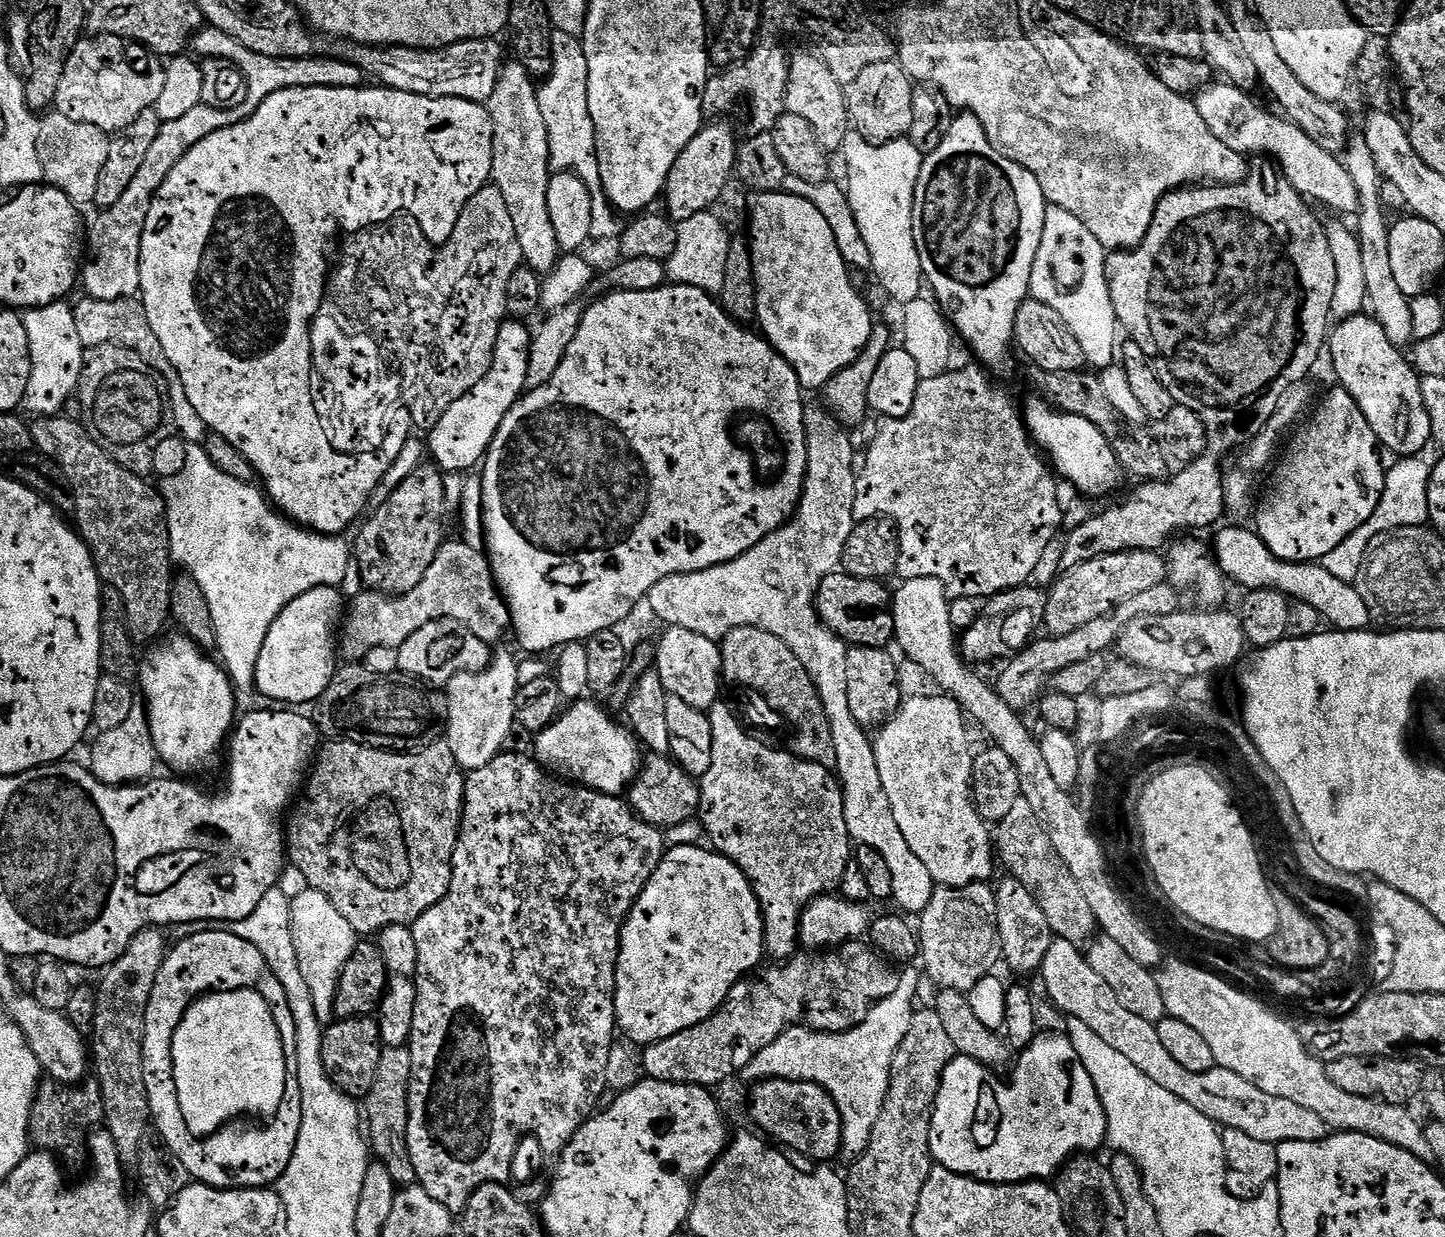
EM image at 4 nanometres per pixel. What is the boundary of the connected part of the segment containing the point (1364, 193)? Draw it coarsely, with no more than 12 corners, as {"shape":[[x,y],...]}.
{"shape":[[1363,142],[1342,161],[1360,195],[1371,315],[1396,348],[1414,340],[1410,297],[1390,267],[1380,171]]}

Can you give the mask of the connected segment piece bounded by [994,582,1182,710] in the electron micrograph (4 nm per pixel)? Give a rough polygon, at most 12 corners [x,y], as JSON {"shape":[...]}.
{"shape":[[1165,582],[1070,634],[1039,637],[1006,663],[996,692],[1039,701],[1058,670],[1103,655],[1138,617],[1165,617],[1181,596]]}

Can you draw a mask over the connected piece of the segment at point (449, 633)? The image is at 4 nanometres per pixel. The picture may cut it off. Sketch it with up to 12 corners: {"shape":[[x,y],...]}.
{"shape":[[435,620],[396,649],[399,671],[429,686],[492,663],[489,641]]}

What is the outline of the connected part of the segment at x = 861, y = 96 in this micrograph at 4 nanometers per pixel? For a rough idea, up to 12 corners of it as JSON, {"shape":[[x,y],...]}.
{"shape":[[895,59],[866,66],[847,93],[863,140],[907,137],[916,88]]}

